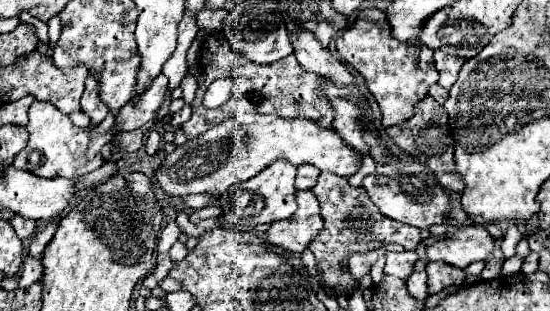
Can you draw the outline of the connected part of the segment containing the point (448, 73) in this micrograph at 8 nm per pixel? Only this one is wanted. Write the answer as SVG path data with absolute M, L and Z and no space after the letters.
M440 50L434 52L434 60L436 60L436 70L440 72L438 84L440 84L442 88L450 90L450 86L452 86L452 84L456 82L456 78L458 78L458 72L460 72L464 60L458 58L458 56L444 54L444 52L440 52Z

